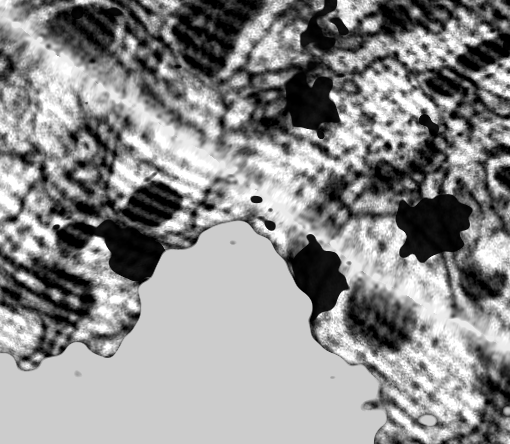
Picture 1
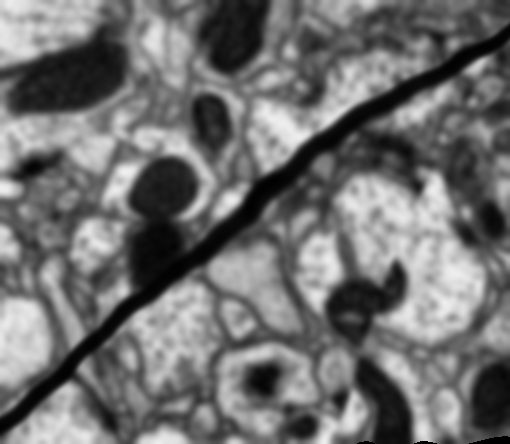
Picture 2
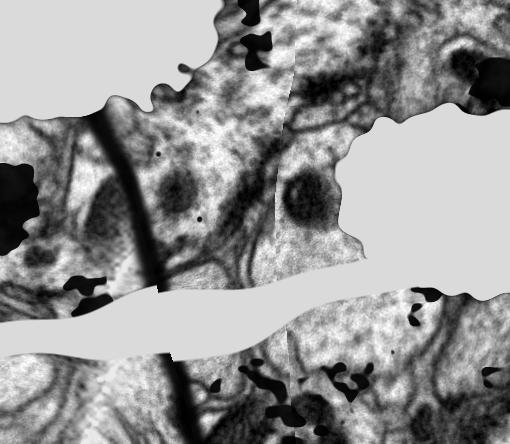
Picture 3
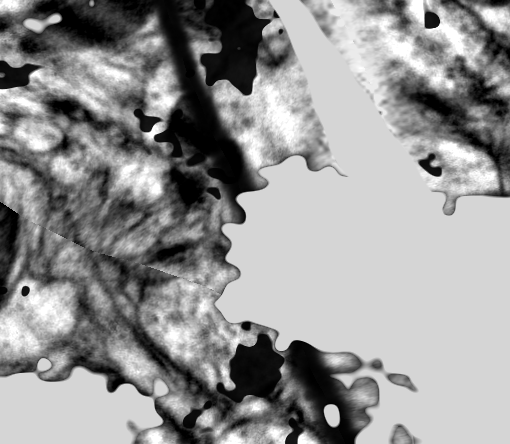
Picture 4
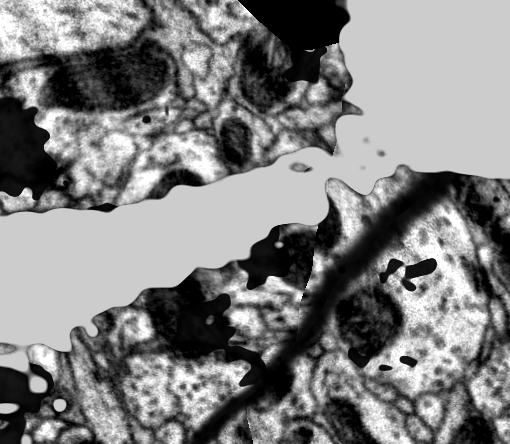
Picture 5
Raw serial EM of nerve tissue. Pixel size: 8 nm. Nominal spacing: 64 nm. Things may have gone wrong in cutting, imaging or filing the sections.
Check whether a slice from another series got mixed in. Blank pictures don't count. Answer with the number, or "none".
none

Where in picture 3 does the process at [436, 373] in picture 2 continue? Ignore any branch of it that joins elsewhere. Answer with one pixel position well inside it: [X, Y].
[395, 419]

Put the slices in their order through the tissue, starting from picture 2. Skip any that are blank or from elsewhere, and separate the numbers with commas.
2, 5, 4, 3, 1

